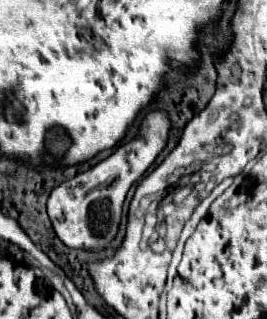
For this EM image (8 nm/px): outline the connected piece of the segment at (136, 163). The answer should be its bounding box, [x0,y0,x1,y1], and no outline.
[47,110,171,252]

